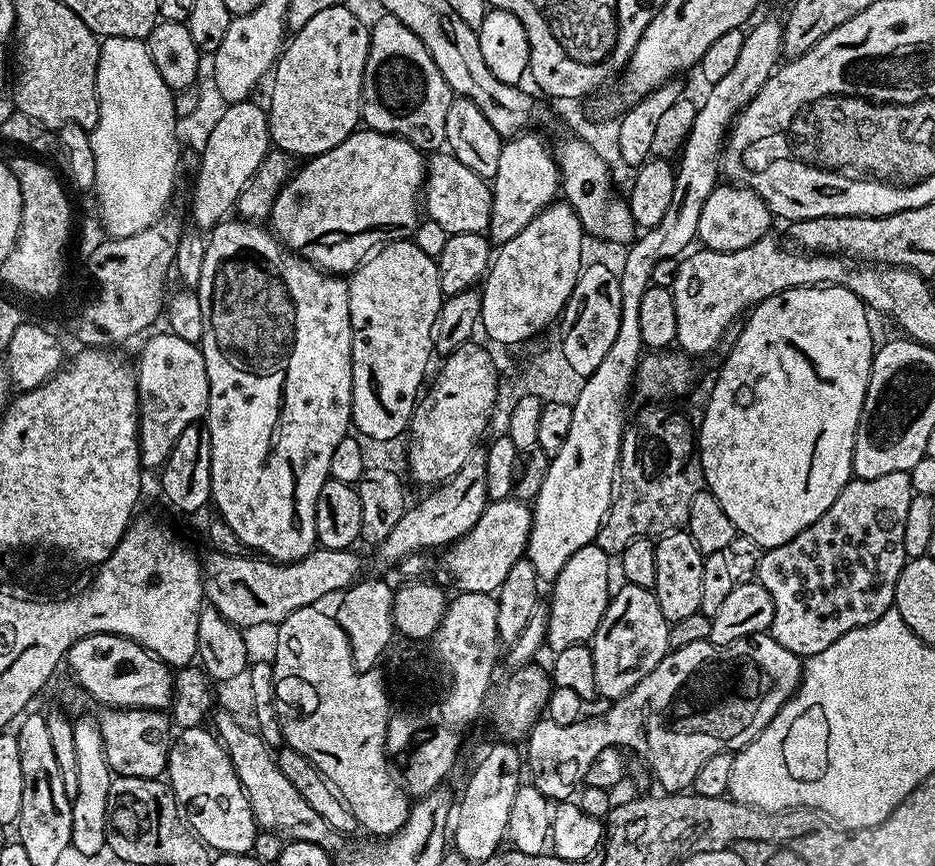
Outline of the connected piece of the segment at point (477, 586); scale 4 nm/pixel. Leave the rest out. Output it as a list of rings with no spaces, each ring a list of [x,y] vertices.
[[[509,498],[489,502],[484,508],[482,518],[478,518],[478,522],[474,522],[474,530],[470,530],[443,553],[445,556],[440,568],[444,571],[445,578],[453,584],[453,589],[456,592],[490,592],[495,594],[499,592],[502,582],[506,582],[506,574],[510,574],[510,566],[514,566],[514,562],[525,559],[532,529],[532,508],[516,499]]]

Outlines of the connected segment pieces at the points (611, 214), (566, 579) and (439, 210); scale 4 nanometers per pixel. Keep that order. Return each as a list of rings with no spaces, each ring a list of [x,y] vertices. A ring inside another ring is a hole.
[[[568,134],[565,140],[554,144],[556,166],[560,169],[560,188],[563,199],[576,211],[585,233],[591,237],[600,236],[608,242],[627,245],[636,236],[635,221],[632,219],[632,211],[628,208],[627,199],[618,197],[612,193],[612,176],[610,165],[598,158],[590,146],[575,134]]]
[[[595,542],[587,544],[572,555],[570,562],[566,562],[566,566],[562,566],[556,579],[551,581],[552,601],[547,601],[546,604],[548,610],[546,644],[549,649],[552,647],[553,653],[557,654],[575,644],[587,645],[598,630],[610,599],[608,560],[609,553],[601,550]]]
[[[440,150],[426,160],[426,175],[422,189],[422,208],[427,219],[438,222],[448,233],[487,233],[490,222],[492,190],[489,181],[482,179],[470,166],[462,166],[458,158]]]

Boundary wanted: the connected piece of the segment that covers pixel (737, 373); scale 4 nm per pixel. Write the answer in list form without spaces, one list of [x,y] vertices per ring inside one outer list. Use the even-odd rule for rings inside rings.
[[[805,286],[802,288],[787,288],[778,294],[774,294],[770,298],[760,301],[747,313],[746,319],[743,321],[744,329],[740,332],[740,337],[732,344],[732,349],[728,352],[728,357],[724,360],[724,365],[720,368],[720,373],[716,376],[716,385],[712,388],[712,393],[708,396],[708,405],[704,408],[704,421],[701,422],[700,428],[698,424],[698,451],[700,454],[700,465],[704,471],[704,483],[707,491],[714,494],[714,498],[718,498],[718,506],[722,506],[722,510],[726,510],[726,518],[730,518],[730,522],[734,522],[737,533],[741,537],[749,536],[756,544],[761,544],[761,549],[767,550],[777,548],[786,542],[790,542],[802,530],[806,530],[806,526],[810,526],[818,518],[822,518],[822,514],[826,514],[826,510],[830,510],[830,506],[834,502],[834,498],[838,498],[838,494],[853,479],[852,475],[852,455],[854,454],[854,442],[856,441],[856,427],[858,426],[858,418],[862,414],[862,402],[864,395],[868,389],[868,379],[872,373],[872,358],[874,355],[874,343],[872,344],[872,328],[868,325],[869,309],[865,304],[857,298],[849,288],[839,286]]]

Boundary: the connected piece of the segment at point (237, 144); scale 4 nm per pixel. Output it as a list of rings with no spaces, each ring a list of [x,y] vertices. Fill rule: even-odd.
[[[251,99],[228,104],[225,114],[210,133],[206,146],[199,153],[200,169],[192,184],[191,223],[201,230],[211,230],[235,209],[242,190],[254,178],[258,166],[270,151],[268,113],[263,107],[252,104]]]

